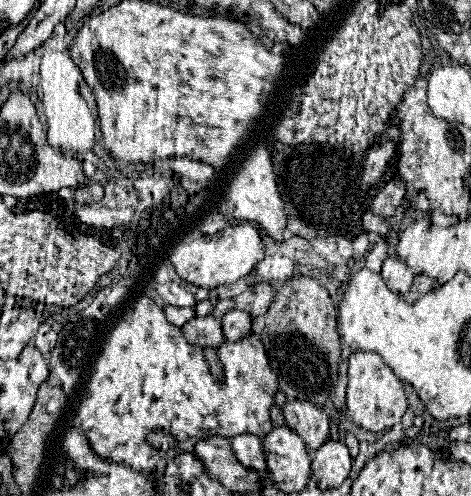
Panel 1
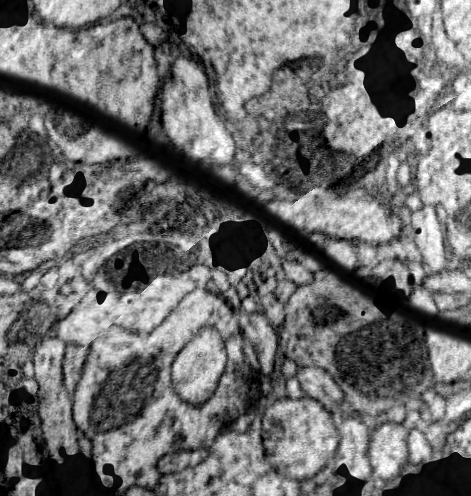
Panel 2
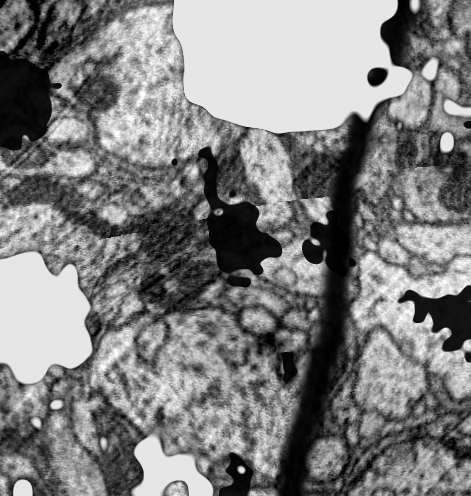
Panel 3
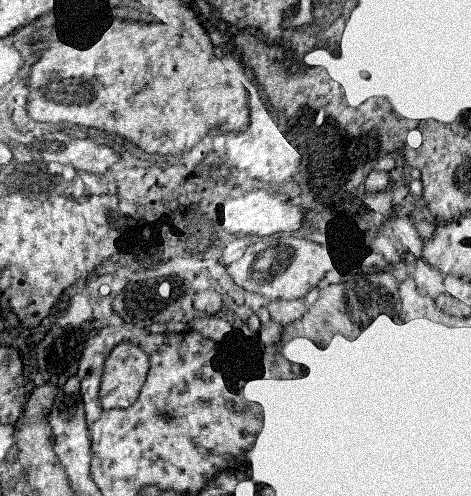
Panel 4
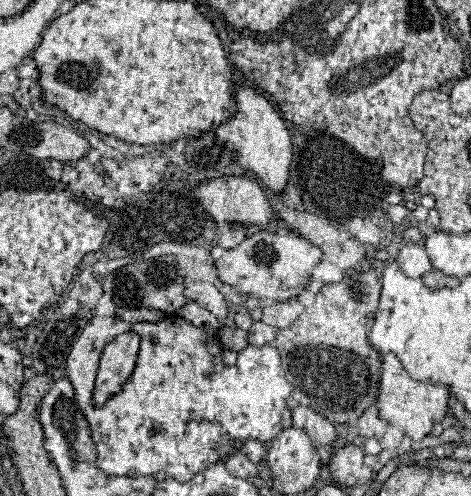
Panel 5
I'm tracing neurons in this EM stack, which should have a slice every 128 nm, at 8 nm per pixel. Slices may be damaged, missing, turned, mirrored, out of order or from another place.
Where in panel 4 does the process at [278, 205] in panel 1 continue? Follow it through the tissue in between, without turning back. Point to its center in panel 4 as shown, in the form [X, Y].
[266, 146]

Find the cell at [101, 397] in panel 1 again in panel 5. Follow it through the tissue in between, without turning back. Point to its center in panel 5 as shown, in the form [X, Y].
[183, 409]

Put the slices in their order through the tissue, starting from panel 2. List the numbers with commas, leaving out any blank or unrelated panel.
2, 4, 5, 3, 1

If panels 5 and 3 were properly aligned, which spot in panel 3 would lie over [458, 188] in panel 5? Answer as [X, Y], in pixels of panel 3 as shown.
[426, 188]

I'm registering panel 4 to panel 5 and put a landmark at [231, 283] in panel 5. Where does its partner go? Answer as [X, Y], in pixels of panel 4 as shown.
[237, 289]

